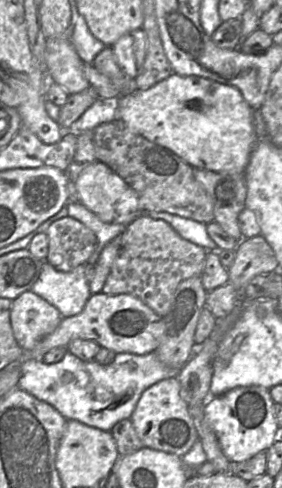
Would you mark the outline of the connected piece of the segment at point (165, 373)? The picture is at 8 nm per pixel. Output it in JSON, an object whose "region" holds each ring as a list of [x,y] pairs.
{"region":[[[67,351],[59,362],[52,364],[46,364],[42,360],[35,359],[27,359],[22,362],[21,376],[17,388],[50,404],[67,420],[77,420],[94,428],[111,431],[117,422],[130,419],[144,390],[161,380],[177,377],[179,371],[162,363],[155,352],[143,355],[116,353],[111,364],[102,365],[94,360],[83,361]]]}

